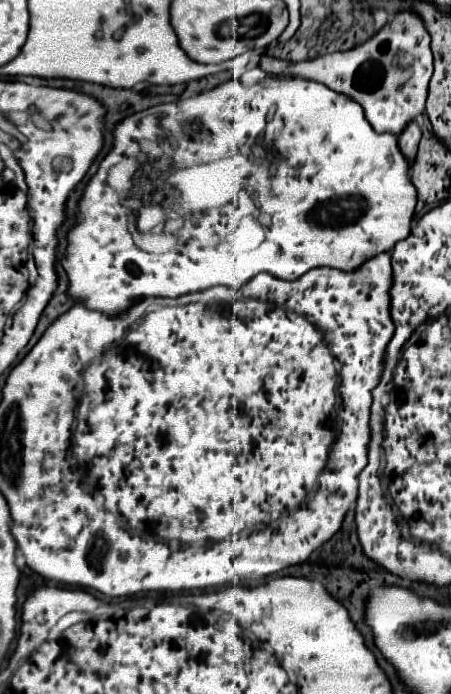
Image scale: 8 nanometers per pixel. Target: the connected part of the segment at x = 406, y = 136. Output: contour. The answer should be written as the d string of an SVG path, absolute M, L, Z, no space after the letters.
M414 121L414 125L408 125L408 127L406 127L406 133L402 133L402 135L398 137L398 147L400 147L400 151L404 153L404 157L406 157L410 163L414 163L414 159L416 159L420 135L422 135L422 133L420 133L420 127L418 127L416 121Z

